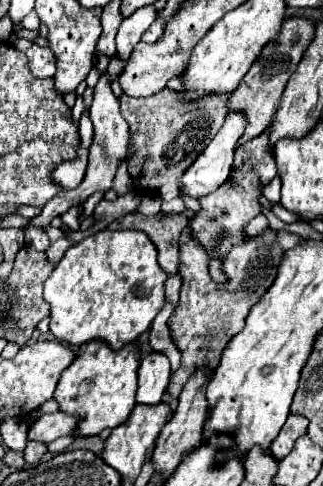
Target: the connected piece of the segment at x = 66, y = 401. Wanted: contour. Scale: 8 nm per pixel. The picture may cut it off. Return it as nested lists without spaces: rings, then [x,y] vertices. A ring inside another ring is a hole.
[[[90,341],[84,345],[84,351],[72,361],[72,365],[62,373],[54,399],[60,403],[60,411],[70,413],[70,415],[78,415],[80,423],[78,423],[78,433],[80,435],[96,435],[106,427],[116,427],[120,423],[124,423],[134,405],[136,405],[136,373],[138,373],[138,365],[140,365],[140,351],[136,343],[128,343],[124,345],[120,351],[114,351],[108,347],[108,343],[104,341]]]

